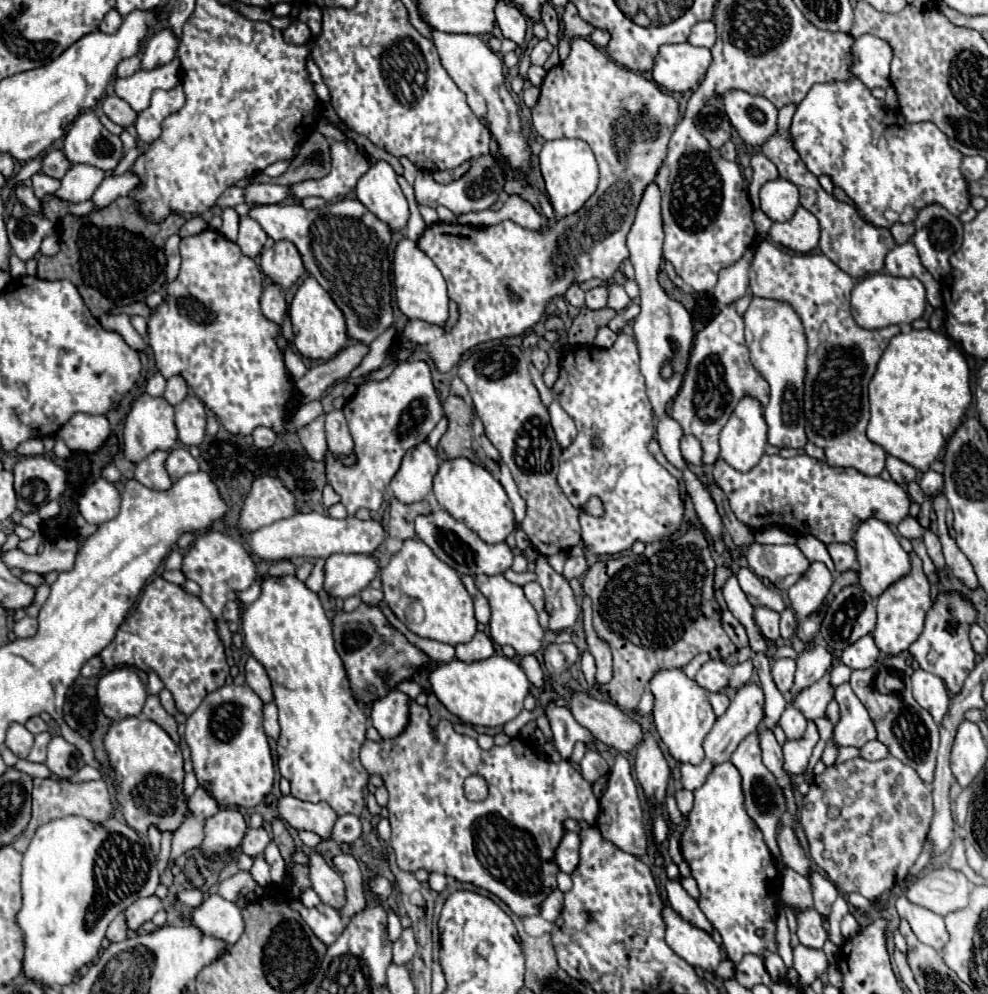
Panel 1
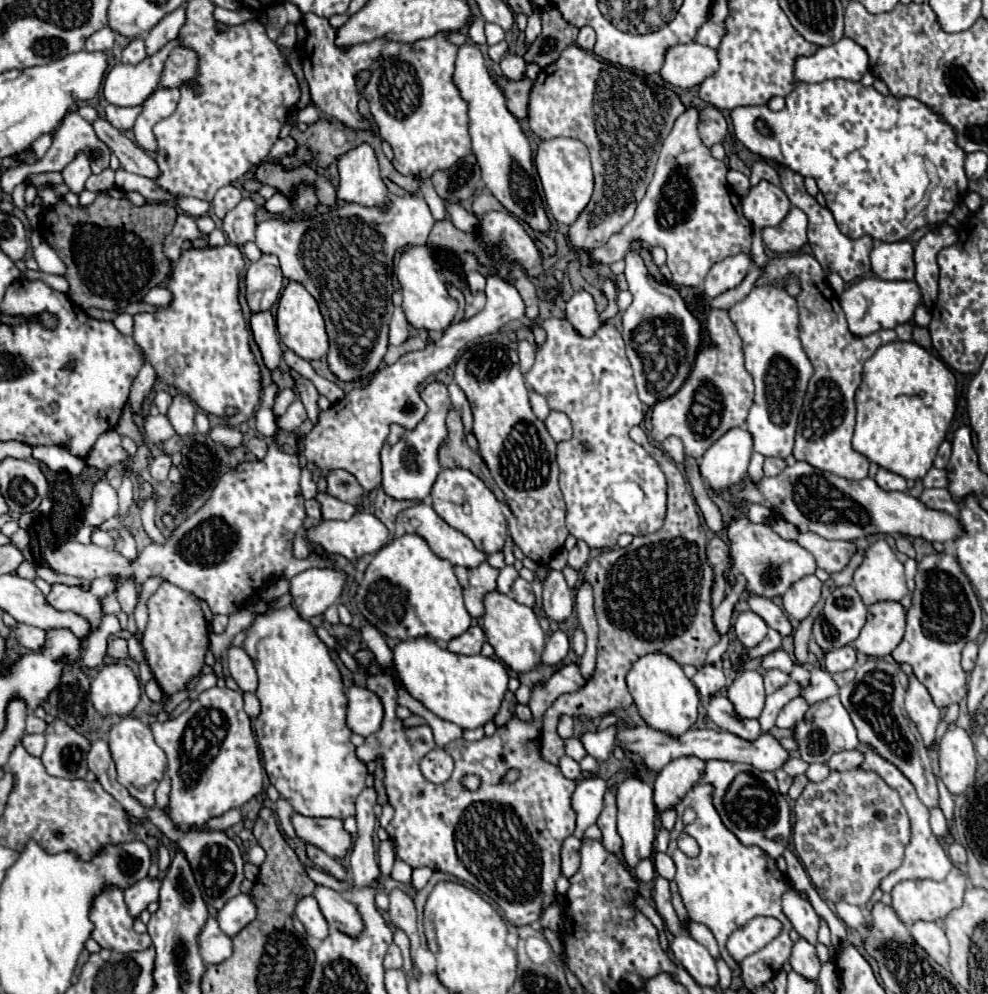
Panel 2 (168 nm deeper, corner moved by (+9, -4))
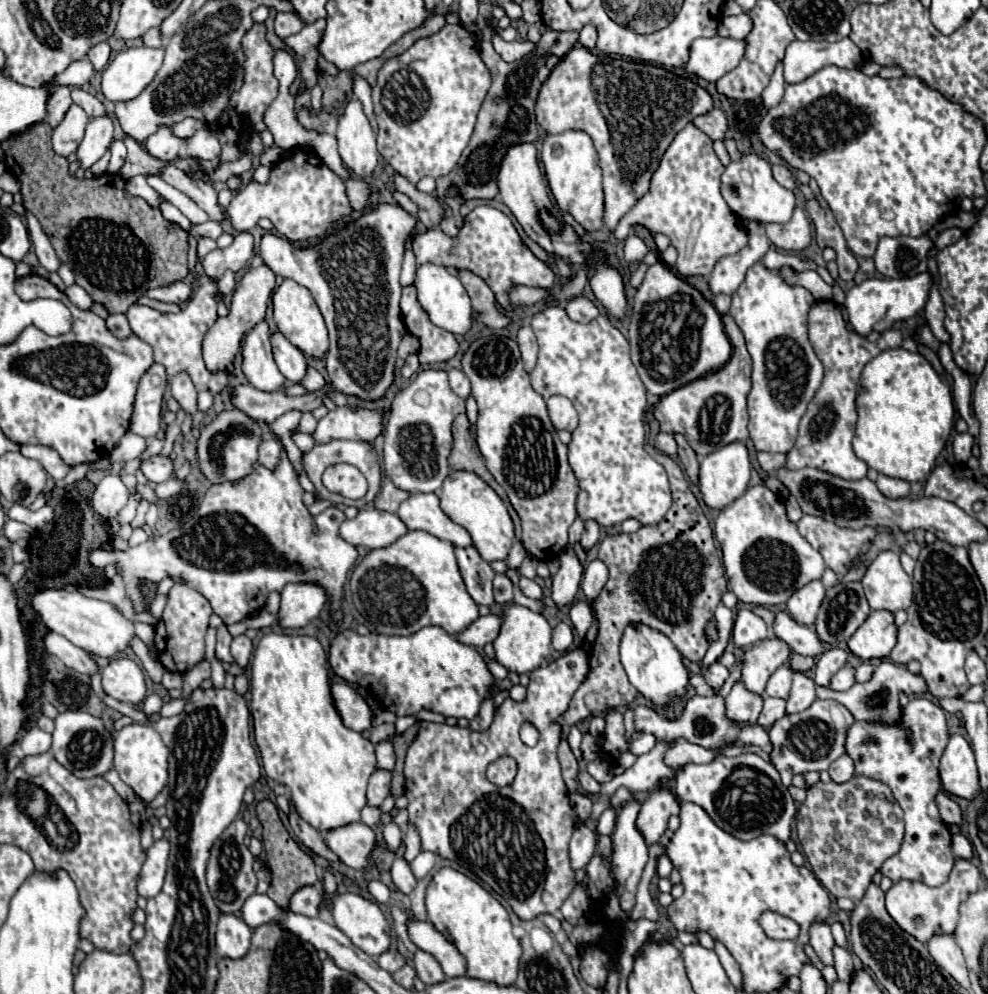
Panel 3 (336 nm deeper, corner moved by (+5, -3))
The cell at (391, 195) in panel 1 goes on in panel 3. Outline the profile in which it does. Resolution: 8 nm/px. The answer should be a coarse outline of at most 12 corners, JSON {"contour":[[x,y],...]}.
{"contour":[[358,98],[338,116],[344,166],[370,178],[380,154]]}

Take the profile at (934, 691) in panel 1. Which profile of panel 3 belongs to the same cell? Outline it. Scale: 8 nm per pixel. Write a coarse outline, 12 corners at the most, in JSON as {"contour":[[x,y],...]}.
{"contour":[[912,698],[894,726],[856,720],[854,774],[884,782],[904,840],[880,872],[940,886],[954,854],[936,794],[944,710]]}

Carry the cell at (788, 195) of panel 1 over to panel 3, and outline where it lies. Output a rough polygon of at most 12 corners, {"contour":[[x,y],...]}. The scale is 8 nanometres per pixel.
{"contour":[[758,154],[732,160],[722,198],[738,218],[788,222],[794,192]]}

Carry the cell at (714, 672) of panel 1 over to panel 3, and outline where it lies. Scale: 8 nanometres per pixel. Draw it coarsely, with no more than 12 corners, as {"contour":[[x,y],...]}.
{"contour":[[720,662],[704,670],[706,682],[714,692],[724,686],[730,676]]}

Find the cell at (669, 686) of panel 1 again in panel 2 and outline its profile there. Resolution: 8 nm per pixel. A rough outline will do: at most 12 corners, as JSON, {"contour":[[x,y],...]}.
{"contour":[[662,653],[626,681],[642,719],[678,739],[696,723],[698,689]]}

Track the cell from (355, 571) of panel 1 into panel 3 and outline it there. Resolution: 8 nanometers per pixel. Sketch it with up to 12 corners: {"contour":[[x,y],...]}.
{"contour":[[288,584],[278,626],[304,628],[326,604],[320,586]]}

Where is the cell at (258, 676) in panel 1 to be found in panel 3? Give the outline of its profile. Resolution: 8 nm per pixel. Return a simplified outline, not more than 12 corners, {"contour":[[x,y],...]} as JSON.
{"contour":[[244,634],[232,640],[232,656],[244,668],[252,654],[252,642]]}

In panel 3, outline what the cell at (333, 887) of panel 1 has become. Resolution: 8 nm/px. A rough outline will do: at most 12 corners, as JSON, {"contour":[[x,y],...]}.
{"contour":[[336,894],[334,924],[368,956],[390,948],[376,902]]}

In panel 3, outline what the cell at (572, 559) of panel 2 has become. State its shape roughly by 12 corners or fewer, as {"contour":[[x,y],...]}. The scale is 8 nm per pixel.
{"contour":[[586,520],[580,544],[592,548],[600,538],[600,524]]}

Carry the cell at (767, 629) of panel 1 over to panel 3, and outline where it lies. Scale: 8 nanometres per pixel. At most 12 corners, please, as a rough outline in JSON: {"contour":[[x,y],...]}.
{"contour":[[738,610],[732,628],[736,648],[748,648],[766,636],[760,616]]}

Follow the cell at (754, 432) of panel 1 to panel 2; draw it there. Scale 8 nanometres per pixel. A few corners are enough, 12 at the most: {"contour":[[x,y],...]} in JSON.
{"contour":[[734,427],[704,453],[712,489],[744,479],[752,435]]}

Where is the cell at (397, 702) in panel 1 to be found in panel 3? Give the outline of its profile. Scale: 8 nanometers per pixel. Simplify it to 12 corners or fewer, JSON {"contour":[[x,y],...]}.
{"contour":[[332,684],[334,708],[344,726],[364,732],[370,708],[352,686]]}

